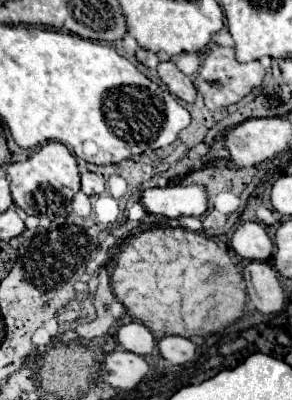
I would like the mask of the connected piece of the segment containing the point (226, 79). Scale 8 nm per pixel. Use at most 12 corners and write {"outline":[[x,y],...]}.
{"outline":[[214,47],[196,75],[212,111],[244,99],[264,79],[260,61],[238,63]]}

